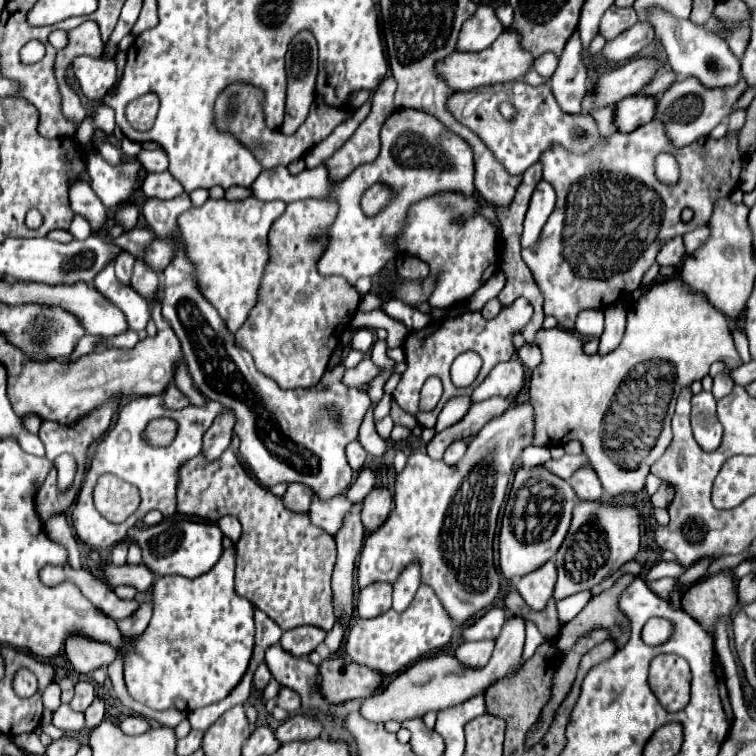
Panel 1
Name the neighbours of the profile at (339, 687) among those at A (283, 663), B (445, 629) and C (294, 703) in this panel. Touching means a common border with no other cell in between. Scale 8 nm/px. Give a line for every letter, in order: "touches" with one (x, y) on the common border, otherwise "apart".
A: touches (320, 690)
B: touches (367, 666)
C: apart

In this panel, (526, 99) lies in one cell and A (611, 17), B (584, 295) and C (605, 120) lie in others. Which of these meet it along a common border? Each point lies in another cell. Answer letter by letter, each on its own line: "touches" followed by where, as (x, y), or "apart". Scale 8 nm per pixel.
A: apart
B: touches (568, 149)
C: touches (596, 124)

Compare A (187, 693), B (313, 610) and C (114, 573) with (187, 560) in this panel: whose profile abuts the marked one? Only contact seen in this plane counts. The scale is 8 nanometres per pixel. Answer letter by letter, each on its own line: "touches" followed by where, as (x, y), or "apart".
A: touches (194, 578)
B: touches (204, 521)
C: touches (149, 569)

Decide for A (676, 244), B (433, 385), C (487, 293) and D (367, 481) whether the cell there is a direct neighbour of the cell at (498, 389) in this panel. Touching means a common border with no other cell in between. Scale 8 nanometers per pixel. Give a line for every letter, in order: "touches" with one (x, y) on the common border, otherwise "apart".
A: apart
B: apart
C: apart
D: apart

